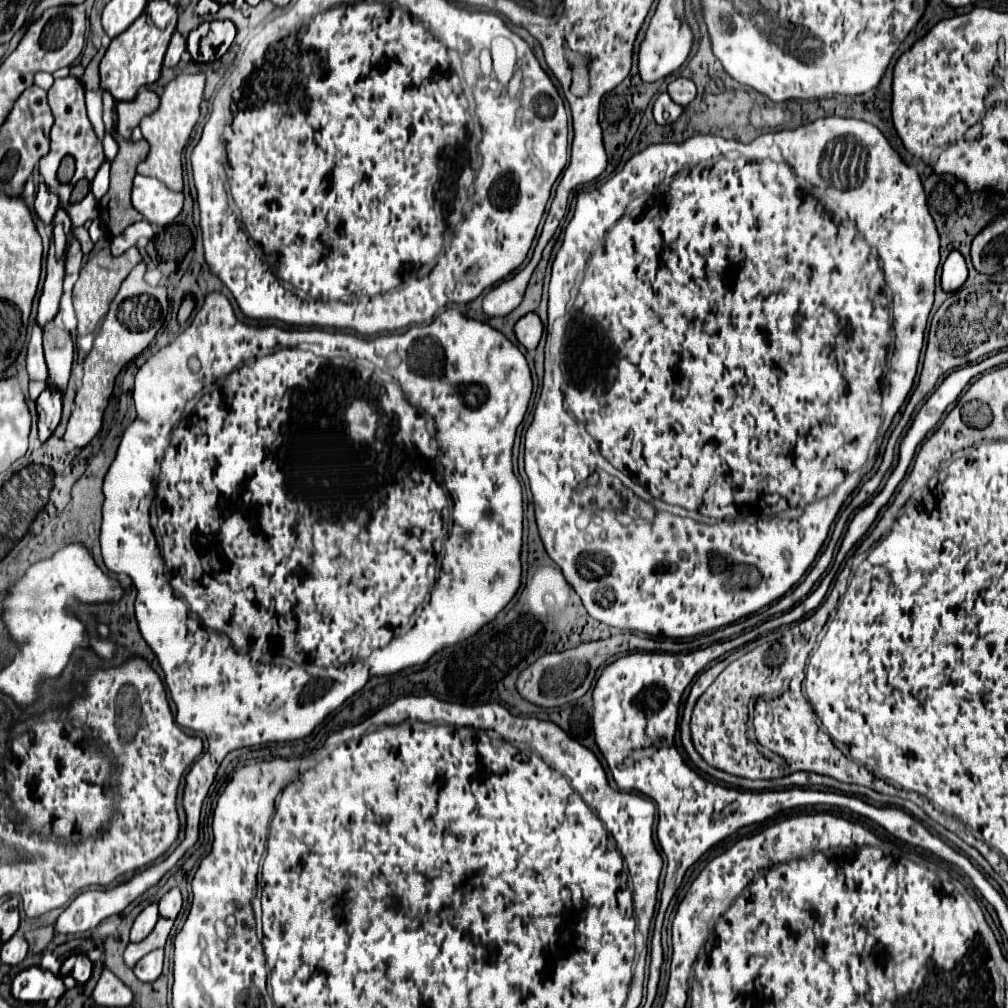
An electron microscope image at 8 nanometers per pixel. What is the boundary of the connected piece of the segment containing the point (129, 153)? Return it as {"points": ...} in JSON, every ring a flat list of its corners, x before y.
{"points":[[113,131,113,137,115,141,119,143,119,153,117,157,113,159,111,163,111,187,109,191,105,193,105,197,99,201,99,219,105,223,107,231,111,235,121,235,129,225,137,223,143,219,141,213,137,213,131,205,131,183,133,183,133,177,135,177,135,169,137,169,137,163,143,161,147,157,147,151,149,151,149,145,145,139,141,141,127,141,127,139,121,139,121,135,117,131]]}

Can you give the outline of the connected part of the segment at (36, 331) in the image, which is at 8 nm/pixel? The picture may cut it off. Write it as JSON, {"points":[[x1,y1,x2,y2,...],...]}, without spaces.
{"points":[[35,321,35,325,33,325,33,331,31,331,31,339,29,339,29,345,27,345,27,371,29,371,29,377,31,377,31,379,35,379,35,381,45,381,45,357,43,357,43,347,41,347,41,327,37,325,37,321]]}

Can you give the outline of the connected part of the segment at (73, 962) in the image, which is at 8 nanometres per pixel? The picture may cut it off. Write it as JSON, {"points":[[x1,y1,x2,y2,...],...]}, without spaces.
{"points":[[79,953,79,955,71,955,63,967,61,967,61,975,67,977,67,975,73,975,77,983,85,983,89,977,91,977,91,969,93,969,93,963,89,961,89,957,85,953]]}

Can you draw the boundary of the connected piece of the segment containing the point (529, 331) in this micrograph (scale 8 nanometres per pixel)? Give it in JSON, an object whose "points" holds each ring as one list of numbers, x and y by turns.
{"points":[[527,313,525,317,521,317,517,323,515,323,515,337,517,341,527,349,527,351,533,351,543,335,543,325,541,325,541,319,537,313]]}

